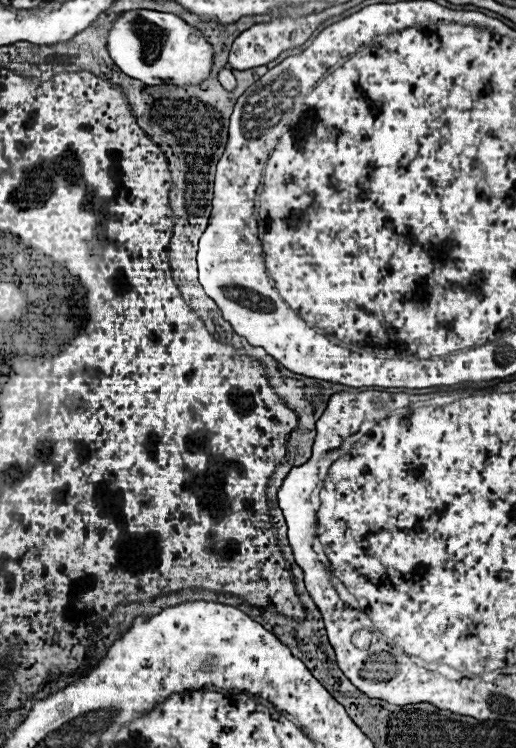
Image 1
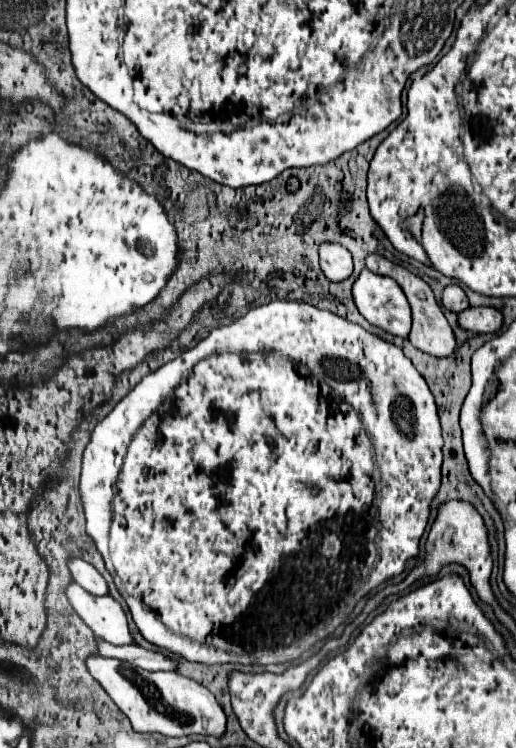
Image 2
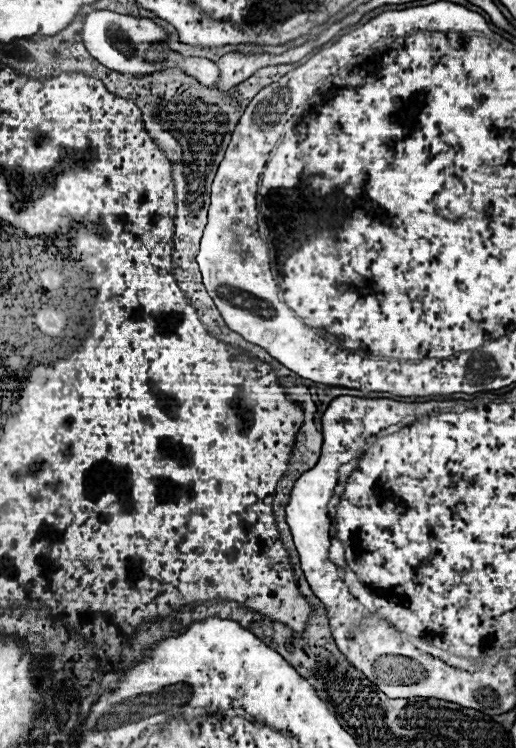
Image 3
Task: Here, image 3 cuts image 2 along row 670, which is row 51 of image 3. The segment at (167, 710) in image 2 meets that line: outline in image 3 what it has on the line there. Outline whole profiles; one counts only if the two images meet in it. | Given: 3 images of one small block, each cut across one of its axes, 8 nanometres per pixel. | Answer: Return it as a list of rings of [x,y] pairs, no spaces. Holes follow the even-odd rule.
[[[94,10],[94,12],[86,14],[82,40],[84,40],[84,46],[88,48],[88,52],[98,62],[102,62],[106,68],[116,70],[120,74],[142,78],[142,76],[166,70],[166,66],[162,66],[158,62],[146,62],[146,52],[150,48],[158,46],[158,48],[170,50],[170,46],[166,42],[168,32],[150,18],[134,18],[130,14],[116,14],[110,10]]]

